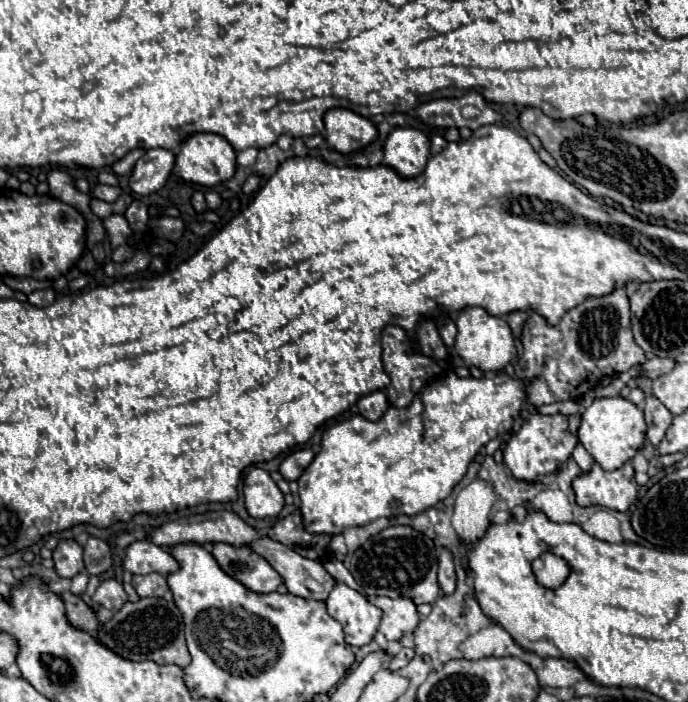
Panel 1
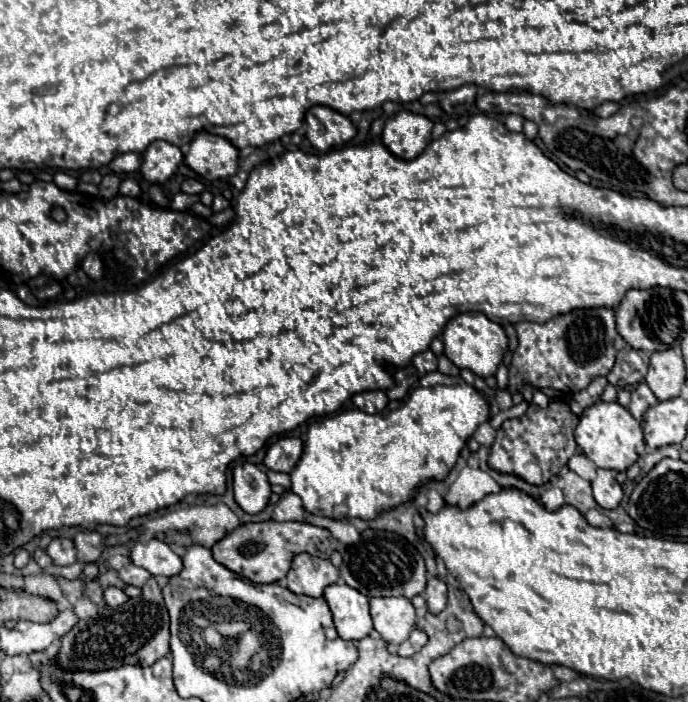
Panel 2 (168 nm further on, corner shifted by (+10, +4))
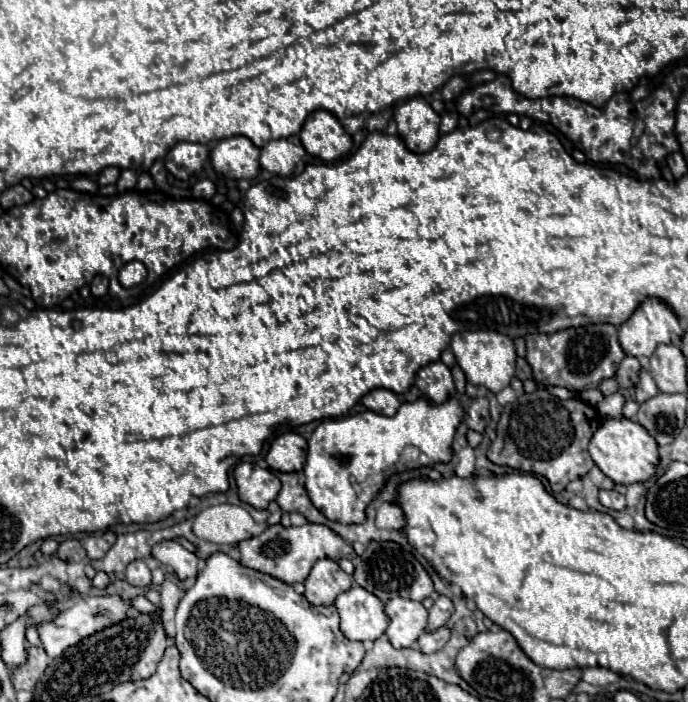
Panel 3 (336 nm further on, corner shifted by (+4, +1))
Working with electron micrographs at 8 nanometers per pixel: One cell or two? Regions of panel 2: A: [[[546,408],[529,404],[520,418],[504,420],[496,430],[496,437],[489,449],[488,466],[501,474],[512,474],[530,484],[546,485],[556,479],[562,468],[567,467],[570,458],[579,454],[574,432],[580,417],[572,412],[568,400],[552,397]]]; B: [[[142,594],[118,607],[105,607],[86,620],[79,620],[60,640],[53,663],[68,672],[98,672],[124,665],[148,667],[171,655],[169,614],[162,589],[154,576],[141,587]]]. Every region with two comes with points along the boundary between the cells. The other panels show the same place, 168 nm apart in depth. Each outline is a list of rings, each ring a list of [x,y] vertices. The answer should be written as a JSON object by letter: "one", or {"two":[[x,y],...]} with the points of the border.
{"A":"one","B":"one"}

